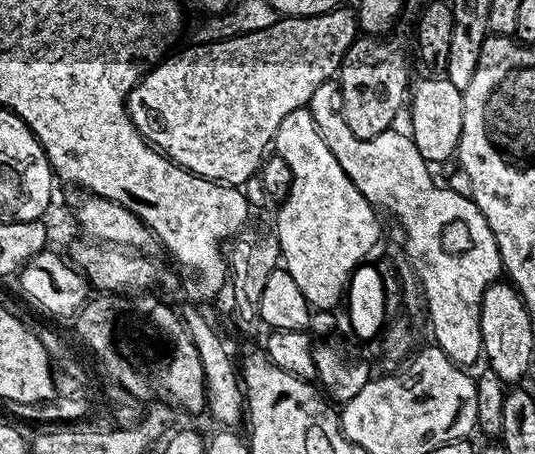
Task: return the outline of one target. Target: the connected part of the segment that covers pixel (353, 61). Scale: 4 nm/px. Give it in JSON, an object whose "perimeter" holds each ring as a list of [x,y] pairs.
{"perimeter":[[[363,35],[355,39],[353,46],[342,57],[340,83],[344,94],[344,118],[348,122],[348,130],[352,130],[352,134],[356,134],[362,140],[373,140],[375,136],[389,133],[393,129],[390,127],[393,126],[398,111],[401,108],[403,111],[408,100],[408,89],[411,87],[412,79],[410,80],[410,68],[406,65],[406,56],[396,45],[389,44],[388,41],[386,38]]]}

